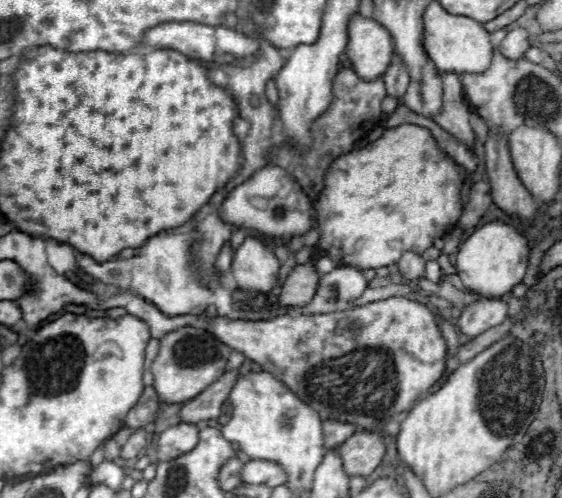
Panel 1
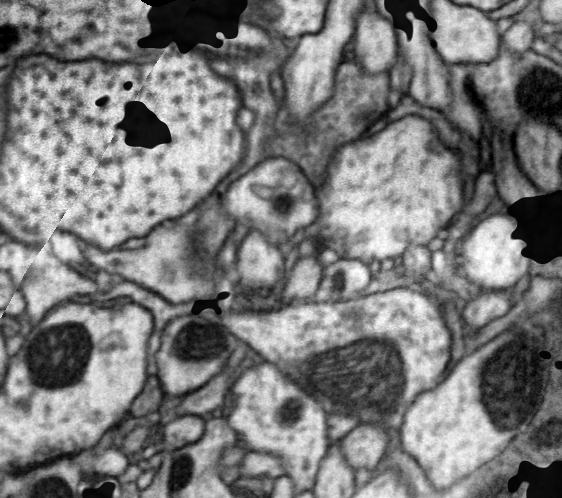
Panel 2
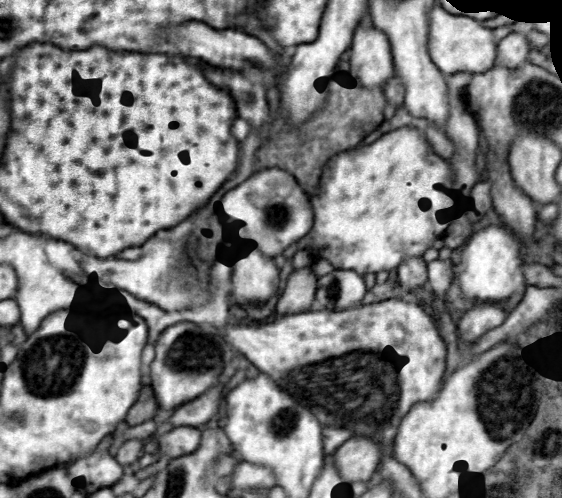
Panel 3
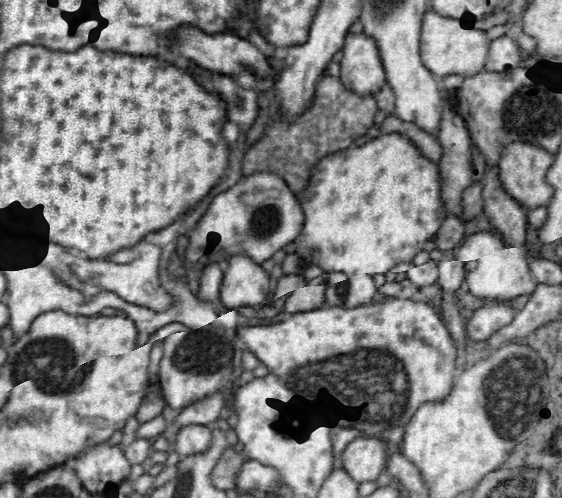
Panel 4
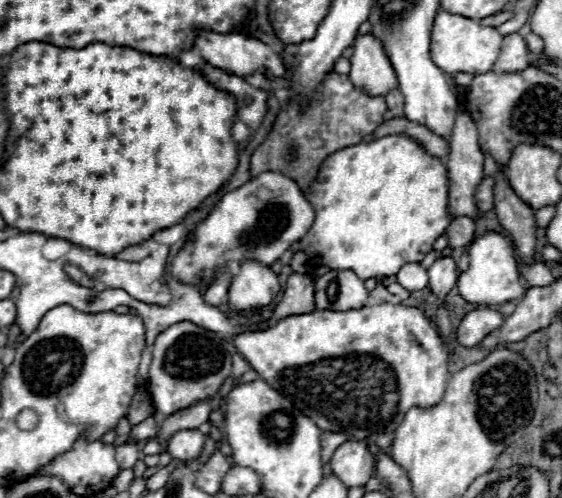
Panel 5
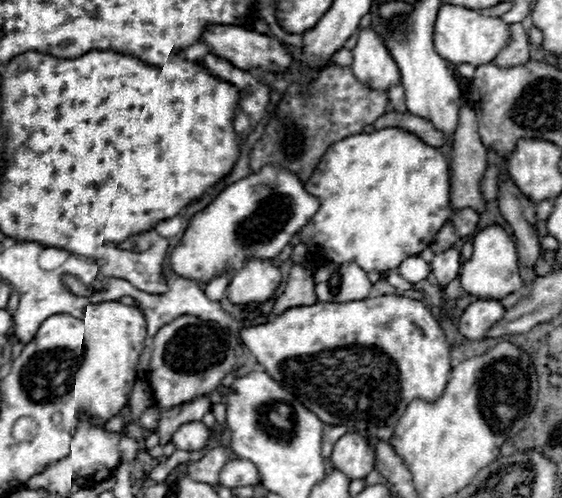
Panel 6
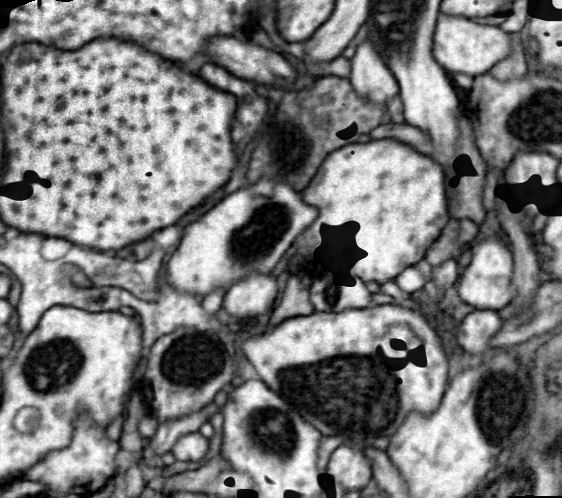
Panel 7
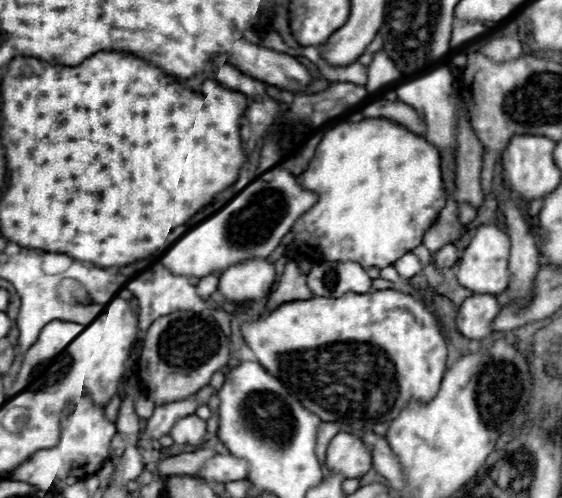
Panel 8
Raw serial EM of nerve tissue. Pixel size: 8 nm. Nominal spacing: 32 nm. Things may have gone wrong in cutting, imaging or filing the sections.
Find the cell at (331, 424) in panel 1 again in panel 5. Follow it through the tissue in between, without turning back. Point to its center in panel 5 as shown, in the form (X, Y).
(331, 441)

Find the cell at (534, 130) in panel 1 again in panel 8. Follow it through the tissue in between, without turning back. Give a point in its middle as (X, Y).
(527, 166)

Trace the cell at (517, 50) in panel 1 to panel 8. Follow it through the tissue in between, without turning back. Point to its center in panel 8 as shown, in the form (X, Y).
(503, 49)

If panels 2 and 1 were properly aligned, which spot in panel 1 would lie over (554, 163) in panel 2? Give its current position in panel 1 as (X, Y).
(549, 173)

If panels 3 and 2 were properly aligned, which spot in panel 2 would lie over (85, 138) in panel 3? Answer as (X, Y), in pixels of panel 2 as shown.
(80, 148)

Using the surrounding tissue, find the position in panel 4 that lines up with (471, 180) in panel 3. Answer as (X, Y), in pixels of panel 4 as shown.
(461, 183)

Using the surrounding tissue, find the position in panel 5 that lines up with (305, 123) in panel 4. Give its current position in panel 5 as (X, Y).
(315, 120)

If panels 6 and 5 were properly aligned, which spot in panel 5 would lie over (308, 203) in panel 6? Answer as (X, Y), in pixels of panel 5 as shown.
(306, 212)

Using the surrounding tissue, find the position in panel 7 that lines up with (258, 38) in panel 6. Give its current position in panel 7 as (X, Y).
(256, 47)

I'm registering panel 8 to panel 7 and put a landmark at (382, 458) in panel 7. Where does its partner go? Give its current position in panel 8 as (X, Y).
(382, 444)

